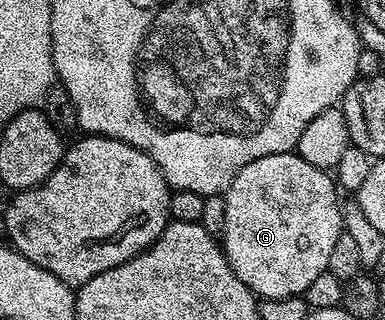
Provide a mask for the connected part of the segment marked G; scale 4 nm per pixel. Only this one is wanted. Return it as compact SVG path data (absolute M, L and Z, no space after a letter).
M298 152L265 155L265 159L253 159L253 163L245 163L245 167L241 167L241 171L237 171L233 183L227 188L225 194L225 227L221 234L221 244L229 267L233 267L233 275L237 275L237 279L241 279L241 283L245 283L245 287L249 287L259 299L281 299L282 297L297 297L306 294L309 283L313 283L313 279L317 279L317 275L327 272L329 254L332 253L337 239L344 232L343 210L339 195L341 196L341 193L332 174L326 169L313 167L313 163L305 163L305 159L301 159Z

